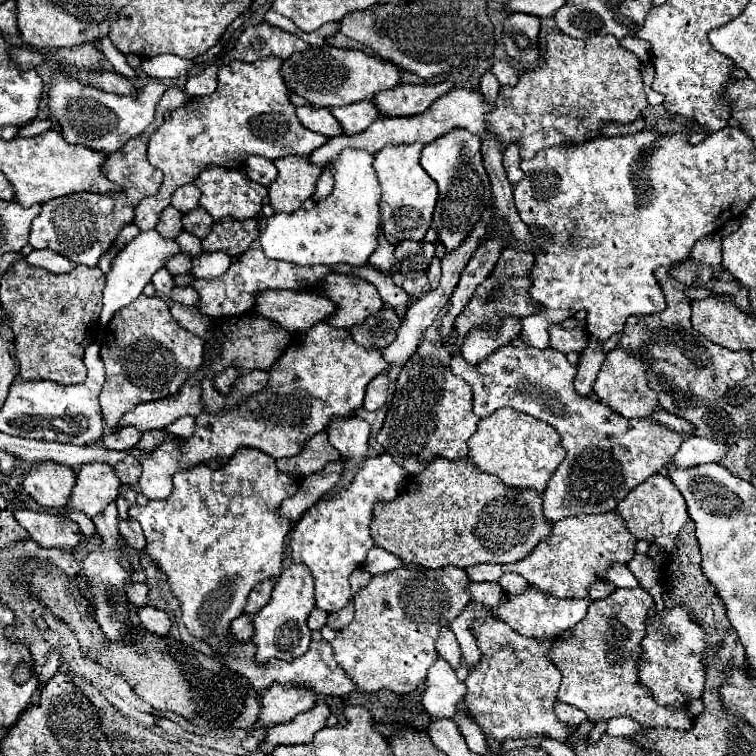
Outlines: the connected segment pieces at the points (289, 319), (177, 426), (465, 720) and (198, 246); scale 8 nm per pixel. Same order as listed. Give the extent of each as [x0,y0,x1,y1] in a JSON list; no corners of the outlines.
[[256,290,334,332],[166,416,195,438],[452,713,488,755],[176,230,204,258]]

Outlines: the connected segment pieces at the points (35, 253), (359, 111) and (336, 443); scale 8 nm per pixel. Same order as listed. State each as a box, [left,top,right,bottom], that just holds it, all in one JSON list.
[[26,250,74,274],[330,100,380,134],[326,416,370,464]]

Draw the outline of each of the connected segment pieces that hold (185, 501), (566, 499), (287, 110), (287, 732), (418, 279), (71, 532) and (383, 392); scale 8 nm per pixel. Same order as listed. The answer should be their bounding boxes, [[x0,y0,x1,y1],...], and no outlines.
[[130,448,356,696],[450,336,682,522],[134,58,328,230],[260,702,330,754],[390,240,436,298],[14,508,82,550],[364,374,388,412]]

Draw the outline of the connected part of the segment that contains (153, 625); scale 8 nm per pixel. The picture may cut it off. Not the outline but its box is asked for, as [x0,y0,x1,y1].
[138,606,170,636]

